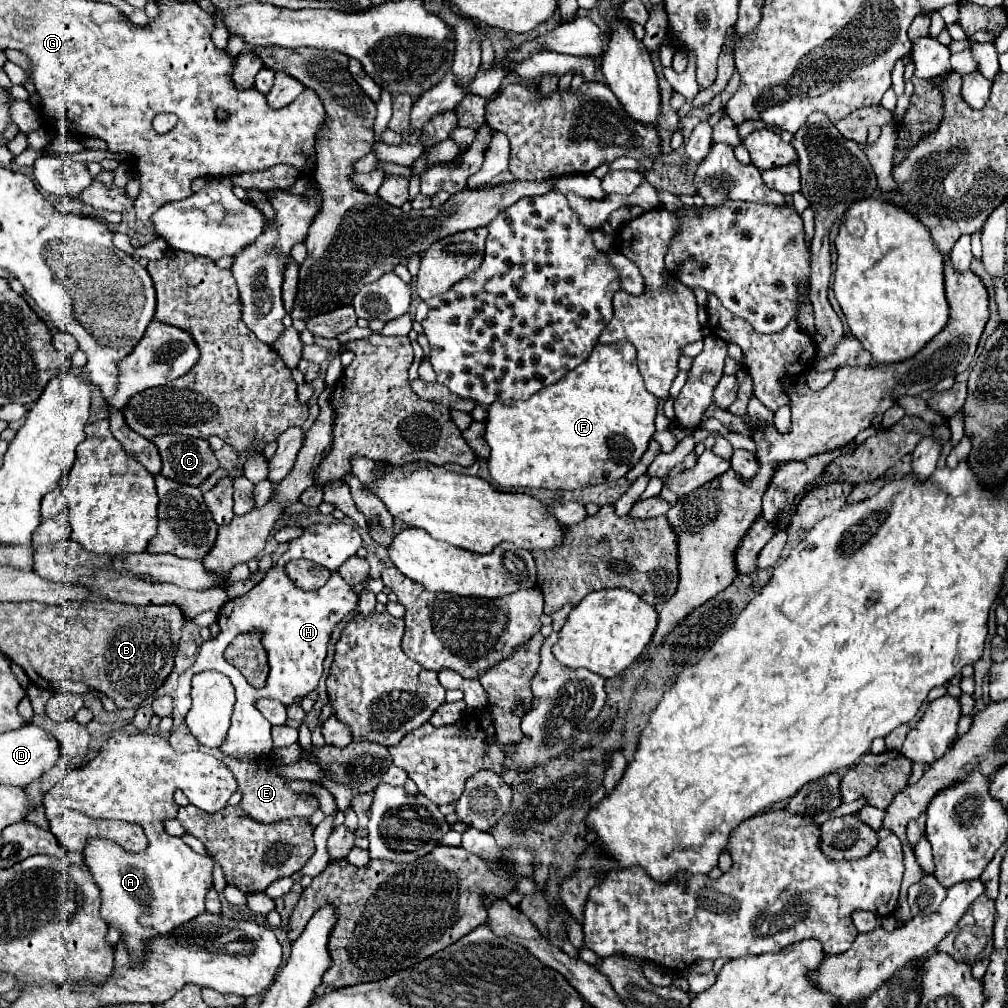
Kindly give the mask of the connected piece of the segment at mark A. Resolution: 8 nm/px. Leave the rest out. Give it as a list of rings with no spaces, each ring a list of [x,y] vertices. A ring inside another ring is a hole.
[[[131,735],[131,737],[113,737],[109,739],[103,747],[101,753],[85,763],[81,769],[73,769],[67,773],[67,777],[55,785],[51,791],[45,793],[43,807],[47,819],[53,819],[63,813],[63,809],[75,809],[81,811],[87,817],[93,819],[123,819],[123,821],[133,821],[143,827],[149,847],[141,853],[129,853],[121,849],[117,843],[107,841],[107,839],[93,839],[85,847],[85,863],[89,871],[93,873],[93,879],[97,881],[97,887],[101,889],[101,917],[109,927],[115,927],[123,935],[123,943],[129,949],[129,955],[135,963],[145,963],[145,957],[149,953],[151,941],[171,935],[177,927],[193,921],[193,917],[205,913],[205,897],[207,891],[213,887],[213,859],[209,855],[199,855],[195,853],[189,845],[185,845],[181,839],[171,837],[163,829],[163,819],[175,817],[177,815],[177,803],[173,801],[175,789],[185,791],[189,801],[203,811],[215,813],[223,809],[229,801],[229,797],[237,791],[237,779],[225,763],[219,759],[205,755],[205,753],[175,753],[169,745],[169,741],[161,735]]]

